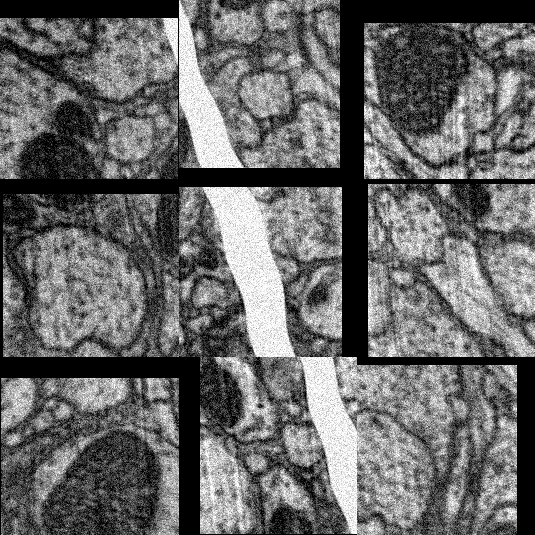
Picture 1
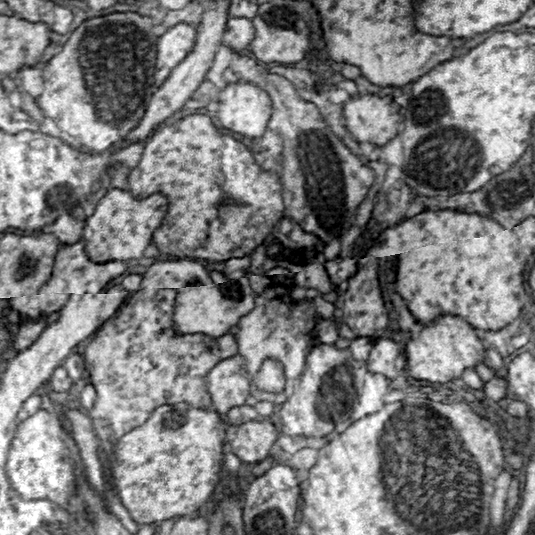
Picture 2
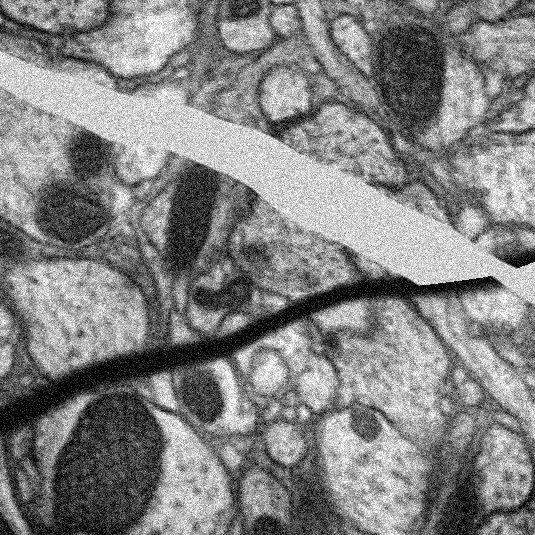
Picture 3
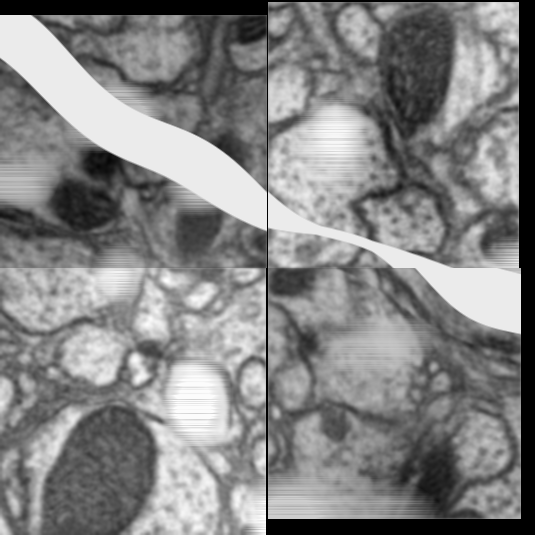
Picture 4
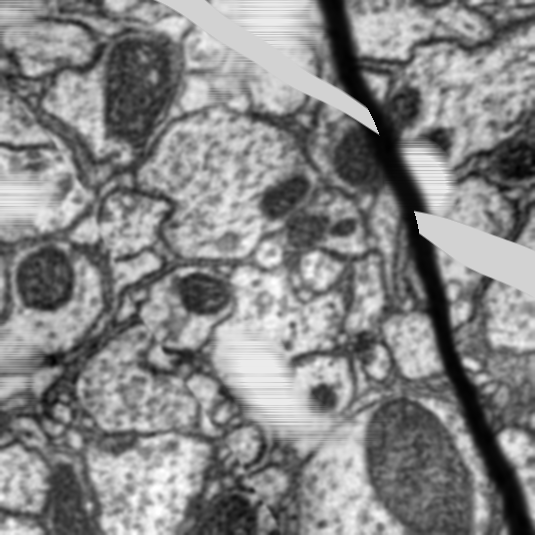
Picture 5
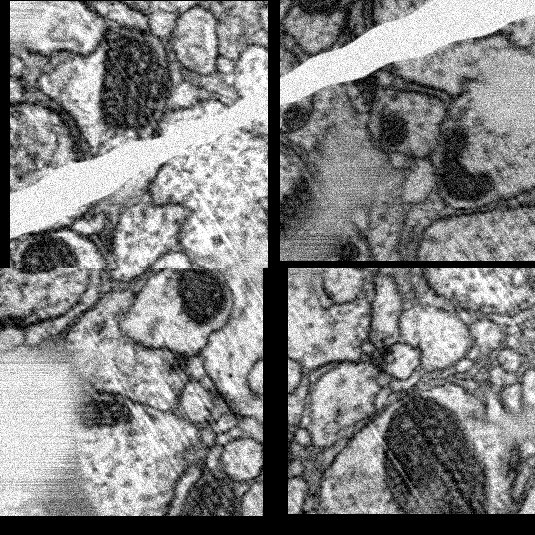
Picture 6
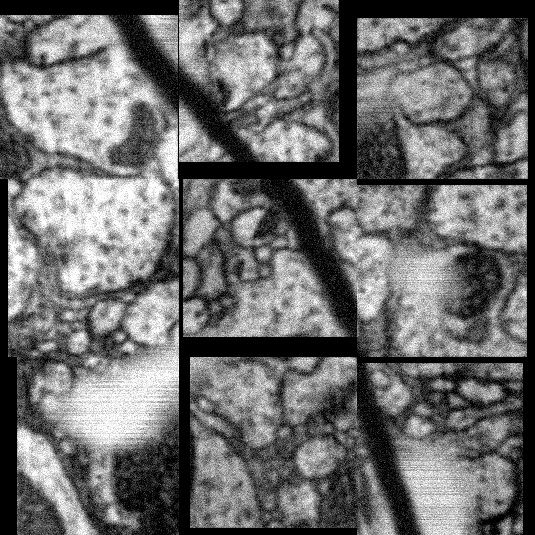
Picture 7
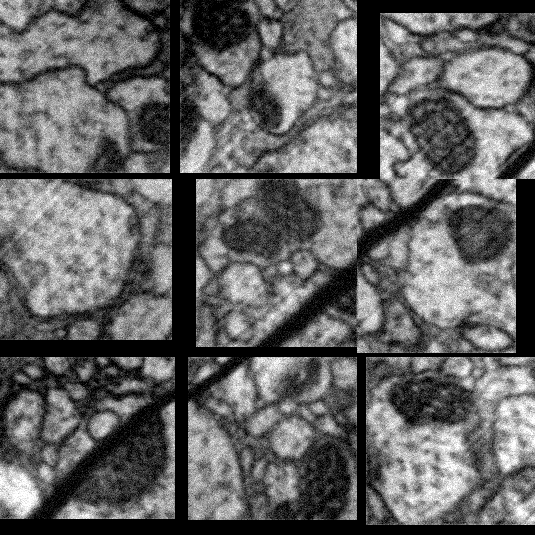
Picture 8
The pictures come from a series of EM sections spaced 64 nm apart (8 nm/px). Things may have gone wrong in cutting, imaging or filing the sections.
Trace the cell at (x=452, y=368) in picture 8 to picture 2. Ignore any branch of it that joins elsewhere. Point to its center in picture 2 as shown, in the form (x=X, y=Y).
(x=60, y=381)

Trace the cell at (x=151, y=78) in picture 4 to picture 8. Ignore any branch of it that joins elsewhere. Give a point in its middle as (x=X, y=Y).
(x=108, y=37)

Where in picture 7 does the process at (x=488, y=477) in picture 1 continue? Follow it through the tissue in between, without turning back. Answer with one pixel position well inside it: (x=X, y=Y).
(x=481, y=489)

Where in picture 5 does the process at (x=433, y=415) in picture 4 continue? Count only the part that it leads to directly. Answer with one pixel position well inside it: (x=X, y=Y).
(x=54, y=430)

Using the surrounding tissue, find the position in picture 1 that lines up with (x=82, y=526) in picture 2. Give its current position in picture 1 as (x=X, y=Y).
(x=470, y=531)

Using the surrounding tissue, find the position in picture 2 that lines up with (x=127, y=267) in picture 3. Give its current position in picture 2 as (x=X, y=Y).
(x=386, y=222)

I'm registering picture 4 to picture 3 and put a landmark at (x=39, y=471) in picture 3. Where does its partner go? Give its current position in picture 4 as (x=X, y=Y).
(x=28, y=489)

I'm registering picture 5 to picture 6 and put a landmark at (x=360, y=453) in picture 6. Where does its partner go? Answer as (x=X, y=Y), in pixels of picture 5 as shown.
(x=342, y=445)

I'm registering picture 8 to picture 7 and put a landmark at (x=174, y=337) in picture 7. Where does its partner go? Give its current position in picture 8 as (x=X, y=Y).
(x=148, y=361)

